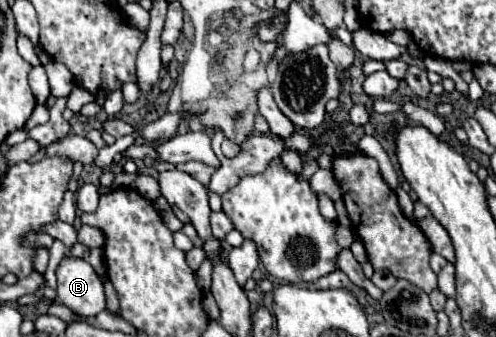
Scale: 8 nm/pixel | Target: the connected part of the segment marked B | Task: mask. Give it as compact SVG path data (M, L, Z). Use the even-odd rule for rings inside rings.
M63 258L57 268L57 300L79 316L97 316L105 310L103 282L81 258Z

